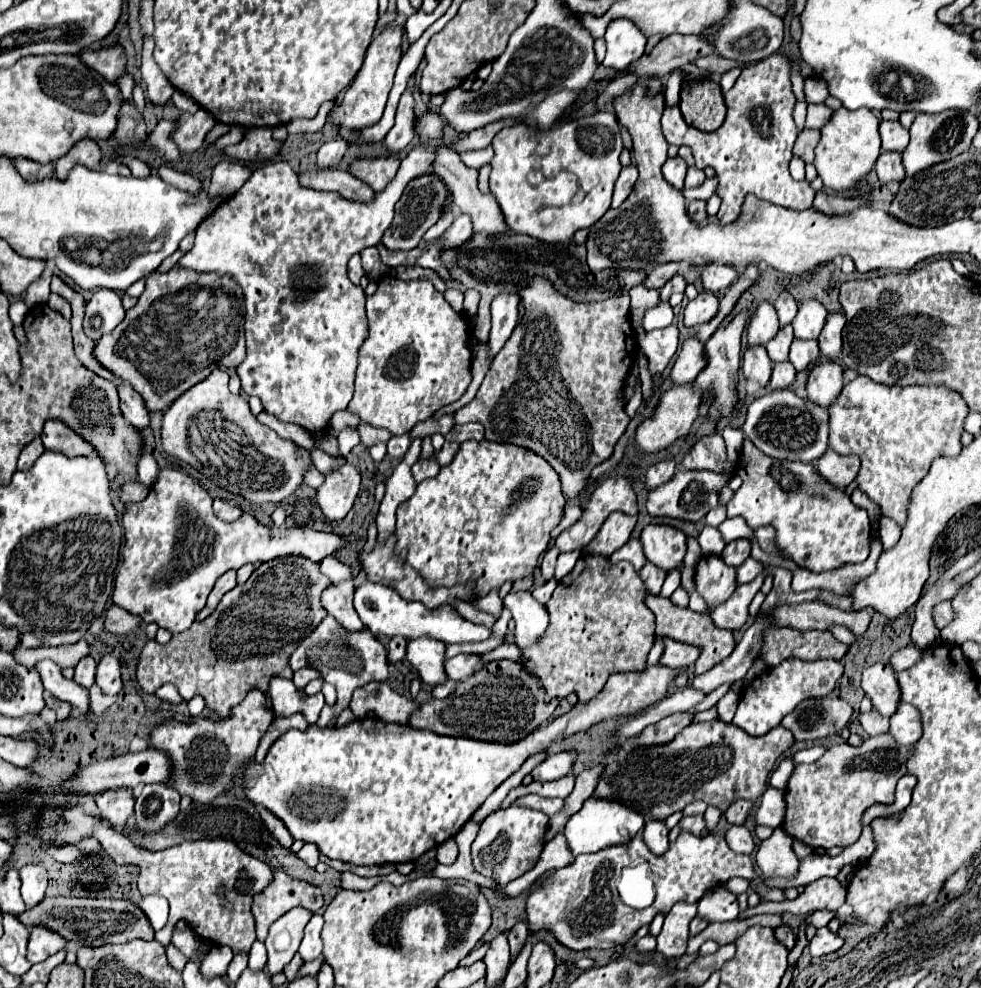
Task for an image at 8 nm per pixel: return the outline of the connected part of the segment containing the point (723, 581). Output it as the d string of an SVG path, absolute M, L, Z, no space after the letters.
M703 557L695 569L695 585L697 593L713 609L735 591L735 567L725 565L721 557Z

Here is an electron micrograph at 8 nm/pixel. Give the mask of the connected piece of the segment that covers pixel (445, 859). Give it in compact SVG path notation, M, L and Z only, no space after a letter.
M449 839L441 847L437 847L437 863L451 865L455 859L457 859L457 843L455 843L455 839Z

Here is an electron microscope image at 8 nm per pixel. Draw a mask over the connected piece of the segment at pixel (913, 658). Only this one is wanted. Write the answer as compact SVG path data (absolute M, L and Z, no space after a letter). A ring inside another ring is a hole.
M908 645L896 651L890 658L890 664L894 670L900 672L912 667L919 659L923 651L915 647L914 645Z

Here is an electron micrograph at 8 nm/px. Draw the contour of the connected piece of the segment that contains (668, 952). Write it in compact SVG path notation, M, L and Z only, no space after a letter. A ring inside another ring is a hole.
M675 903L671 911L665 917L663 929L657 935L657 951L671 959L671 957L681 957L687 949L687 939L689 939L689 923L697 915L697 905L695 903Z

